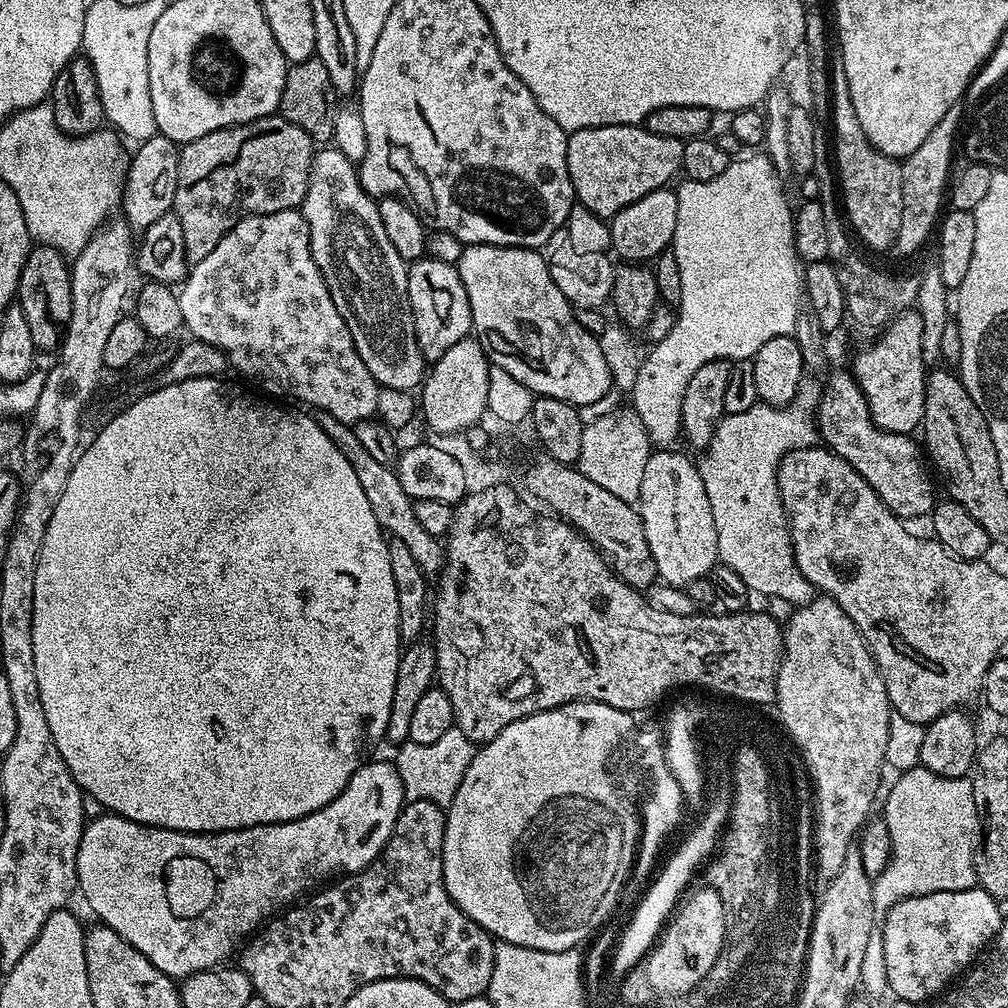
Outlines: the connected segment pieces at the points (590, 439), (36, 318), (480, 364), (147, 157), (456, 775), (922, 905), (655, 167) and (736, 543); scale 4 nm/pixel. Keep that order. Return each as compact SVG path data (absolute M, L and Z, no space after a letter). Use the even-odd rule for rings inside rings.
M617 408L585 425L576 467L586 478L633 505L639 501L643 471L651 453L651 440L636 412Z
M36 244L22 266L22 274L16 287L16 300L22 314L26 314L34 346L41 353L55 353L64 341L64 332L72 317L72 273L66 257L50 246Z
M475 338L454 342L454 346L427 369L418 389L418 408L425 422L444 436L452 436L455 432L464 434L469 428L477 427L488 412L489 367L488 356Z
M162 135L139 141L136 153L131 153L122 187L122 216L133 233L142 234L162 214L173 211L174 190L178 186L178 158L180 148ZM124 208L124 212L123 212Z
M454 726L442 734L438 742L418 744L407 740L397 747L396 752L396 770L406 792L405 799L431 801L446 808L452 803L458 786L469 769L476 753L476 746Z
M977 886L957 892L911 896L883 913L882 950L886 950L886 978L893 997L919 1006L925 1003L924 1000L939 997L977 959L975 956L995 941L1002 923L1000 908L996 899Z
M611 124L597 128L583 128L571 133L568 138L566 162L570 170L570 182L576 191L578 204L603 218L611 218L626 206L637 202L651 191L671 185L676 172L681 171L680 163L685 141L672 137L659 137L644 126L635 124Z
M804 378L800 383L800 388L794 400L787 407L776 407L766 403L758 402L750 410L746 410L742 414L734 414L733 416L724 415L718 422L718 426L714 430L714 438L710 438L706 447L703 449L704 457L698 460L698 467L700 470L700 477L706 486L706 498L710 498L710 514L714 514L714 530L718 530L718 554L720 555L719 563L730 566L730 570L734 570L734 574L738 574L742 578L742 582L746 582L749 593L760 596L773 596L776 600L785 600L791 606L799 606L808 604L815 600L818 595L818 590L812 585L810 581L805 578L796 565L794 558L794 550L792 549L792 531L788 529L788 515L784 512L782 506L782 498L778 494L778 482L776 481L776 471L780 465L780 459L786 454L790 454L794 450L802 450L803 448L811 448L817 443L817 417L814 413L821 402L822 384L810 378Z

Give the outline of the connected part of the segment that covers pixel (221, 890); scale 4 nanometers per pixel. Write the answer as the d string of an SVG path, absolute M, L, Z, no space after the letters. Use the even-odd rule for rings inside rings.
M365 762L352 775L346 790L342 790L342 794L338 794L338 798L334 798L334 802L322 806L322 810L318 810L314 814L290 822L282 822L281 824L259 824L258 826L239 828L229 832L175 832L165 828L148 828L144 824L127 820L115 814L100 815L96 819L89 819L85 823L84 833L78 846L76 882L79 895L84 895L85 902L92 907L93 914L100 919L97 921L103 927L114 930L114 934L122 934L122 938L126 938L126 942L130 942L130 946L134 946L134 950L138 950L149 962L154 966L158 966L158 970L162 970L162 974L173 978L183 978L193 976L199 972L209 971L227 961L224 959L231 954L232 947L236 943L239 945L245 938L251 937L269 918L275 917L281 910L287 909L293 902L299 901L305 895L303 892L307 888L313 887L312 889L315 889L321 882L327 881L340 873L360 872L367 864L376 861L378 855L378 840L376 844L376 795L379 792L380 768L376 764Z

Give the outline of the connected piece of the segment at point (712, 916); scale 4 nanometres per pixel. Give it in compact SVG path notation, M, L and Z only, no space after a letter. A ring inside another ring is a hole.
M701 886L690 896L675 909L674 918L665 923L656 943L652 945L650 950L656 956L648 953L652 958L652 968L648 968L648 972L652 972L652 984L656 984L656 988L661 988L663 992L685 992L692 989L692 984L697 984L700 976L706 975L708 964L712 964L712 960L717 959L724 949L728 916L722 898L707 886Z

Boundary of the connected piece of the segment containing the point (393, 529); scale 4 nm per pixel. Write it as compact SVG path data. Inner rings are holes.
M317 411L314 419L322 426L322 430L326 430L326 438L330 438L330 442L334 442L334 446L338 446L342 454L346 454L350 466L354 466L354 474L370 501L370 510L374 510L374 518L378 518L380 527L391 539L406 542L410 554L414 554L414 562L418 562L424 573L439 573L444 566L445 545L437 537L426 534L426 530L418 522L418 516L414 514L414 502L406 494L406 490L402 490L402 482L398 482L395 471L389 465L377 462L364 449L362 442L358 442L358 434L353 425L344 424L330 413L322 411Z

